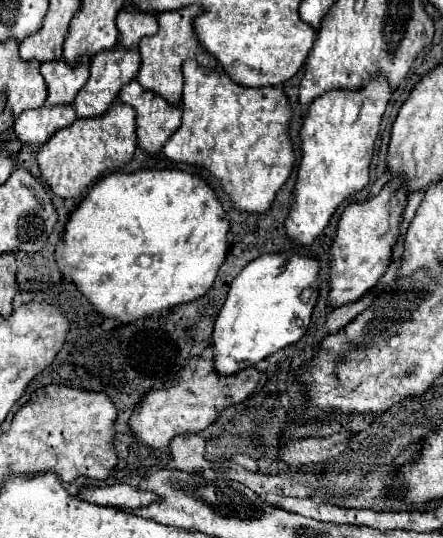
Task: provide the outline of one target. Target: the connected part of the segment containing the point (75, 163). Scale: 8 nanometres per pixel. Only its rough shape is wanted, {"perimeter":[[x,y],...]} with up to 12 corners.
{"perimeter":[[120,101],[40,147],[54,195],[78,199],[130,163],[136,113]]}

